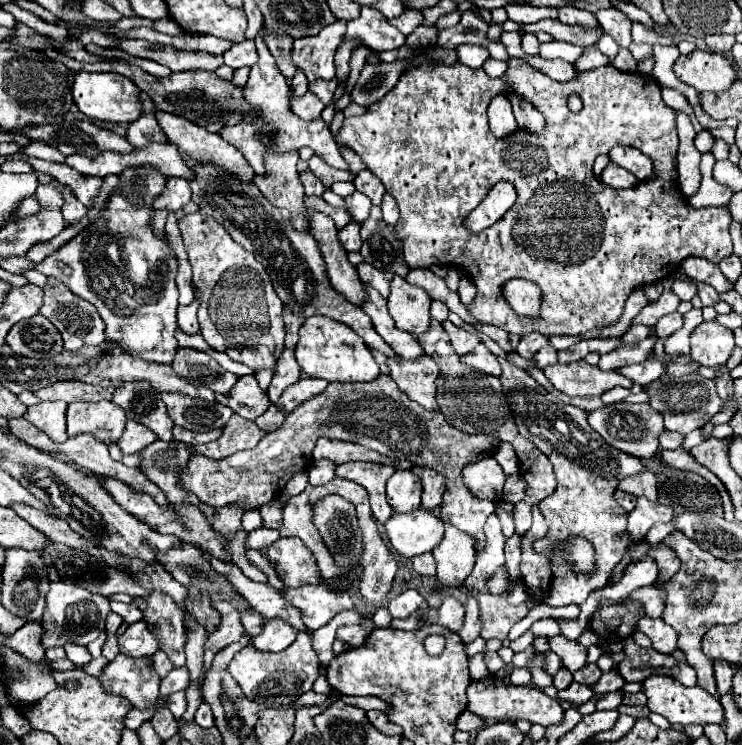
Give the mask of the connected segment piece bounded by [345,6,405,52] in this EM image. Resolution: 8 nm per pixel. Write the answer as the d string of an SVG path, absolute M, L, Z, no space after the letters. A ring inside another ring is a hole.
M361 6L359 18L355 18L347 24L345 36L359 38L367 46L371 46L379 52L397 50L397 48L405 46L405 36L397 28L393 28L387 22L387 18L381 16L381 12L377 12L375 8L369 8L369 6Z

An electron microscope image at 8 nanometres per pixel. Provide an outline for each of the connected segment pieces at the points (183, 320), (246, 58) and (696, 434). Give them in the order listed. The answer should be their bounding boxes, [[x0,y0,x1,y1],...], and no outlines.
[[177,288,201,334],[223,40,257,69],[682,429,704,451]]

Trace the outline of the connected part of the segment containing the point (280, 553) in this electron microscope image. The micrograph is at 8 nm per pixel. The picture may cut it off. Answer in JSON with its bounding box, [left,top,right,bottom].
[265,537,323,587]

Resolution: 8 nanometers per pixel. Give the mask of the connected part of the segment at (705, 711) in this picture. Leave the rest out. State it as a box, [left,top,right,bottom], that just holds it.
[643,676,723,726]

